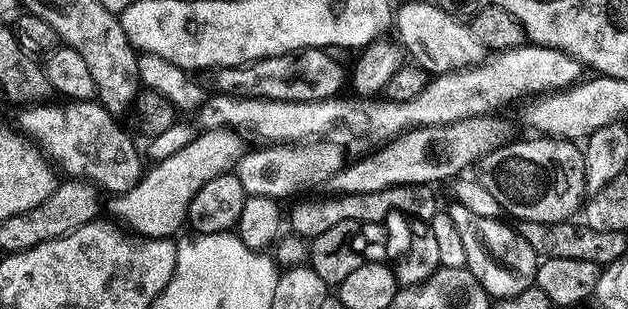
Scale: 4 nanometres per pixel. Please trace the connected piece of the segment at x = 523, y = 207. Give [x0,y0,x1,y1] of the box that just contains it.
[475,136,587,222]

